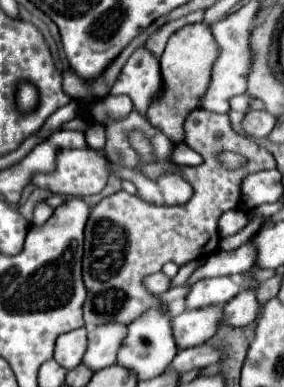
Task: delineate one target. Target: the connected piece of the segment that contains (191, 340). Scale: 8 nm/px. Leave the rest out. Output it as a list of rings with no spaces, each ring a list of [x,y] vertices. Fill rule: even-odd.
[[[212,306],[212,308],[200,308],[200,310],[184,310],[180,316],[172,320],[172,330],[174,338],[180,350],[200,346],[206,340],[210,340],[218,324],[222,322],[222,306]]]

